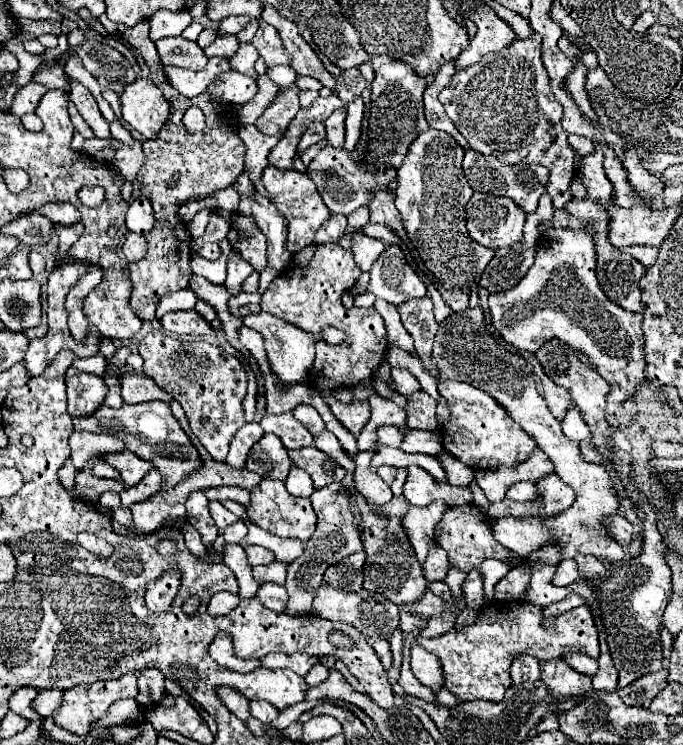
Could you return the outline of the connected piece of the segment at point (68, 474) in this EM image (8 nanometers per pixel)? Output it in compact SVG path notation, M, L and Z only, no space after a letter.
M67 461L67 465L63 465L59 471L59 481L71 491L75 489L75 475L77 475L77 469L73 469L73 463Z

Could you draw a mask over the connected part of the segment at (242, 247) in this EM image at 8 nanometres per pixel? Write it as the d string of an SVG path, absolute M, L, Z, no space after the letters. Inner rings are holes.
M237 215L231 221L231 229L235 229L229 233L231 247L235 251L239 251L243 257L247 257L251 261L251 265L255 265L257 271L261 271L267 261L265 235L253 225L253 221L249 221L241 215Z

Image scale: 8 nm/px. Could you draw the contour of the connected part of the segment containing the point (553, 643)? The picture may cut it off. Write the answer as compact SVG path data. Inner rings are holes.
M497 601L483 609L477 616L477 623L473 623L471 627L465 629L451 629L449 633L435 637L435 639L425 639L425 637L417 637L417 645L427 649L429 653L437 655L441 669L443 669L443 687L449 689L453 695L457 695L461 701L469 701L469 699L487 699L487 701L501 701L503 693L507 689L507 685L511 683L509 679L509 667L511 661L523 653L537 657L539 661L549 661L555 657L563 657L567 653L573 651L583 651L589 657L599 657L599 643L597 643L597 627L593 623L593 615L587 605L581 605L569 613L563 613L559 617L559 621L551 627L545 629L541 625L543 621L543 607L532 603L523 603L523 601Z

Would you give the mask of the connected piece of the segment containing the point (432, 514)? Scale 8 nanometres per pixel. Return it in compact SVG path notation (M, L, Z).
M439 499L439 501L433 501L429 507L427 505L425 507L411 505L406 518L403 518L403 528L409 531L409 541L413 543L415 555L421 561L421 565L425 561L427 547L431 543L435 543L433 529L441 521L445 509L447 509L447 503Z

